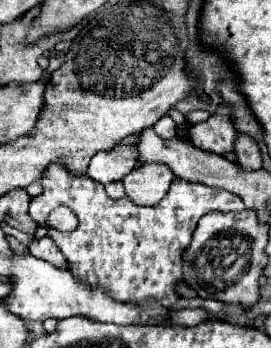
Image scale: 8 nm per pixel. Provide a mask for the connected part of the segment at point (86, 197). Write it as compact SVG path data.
M51 165L41 185L43 195L31 199L29 215L37 225L43 225L51 209L59 205L73 209L79 217L79 227L71 233L53 229L49 237L67 257L75 277L91 281L91 285L107 285L111 297L119 297L119 301L145 301L147 297L155 297L163 301L163 305L173 307L177 301L173 287L181 281L181 253L189 245L197 221L209 211L243 211L243 201L239 201L237 195L183 179L175 179L165 199L155 207L141 207L131 199L111 199L103 185L85 175L77 177L67 173L63 165Z

